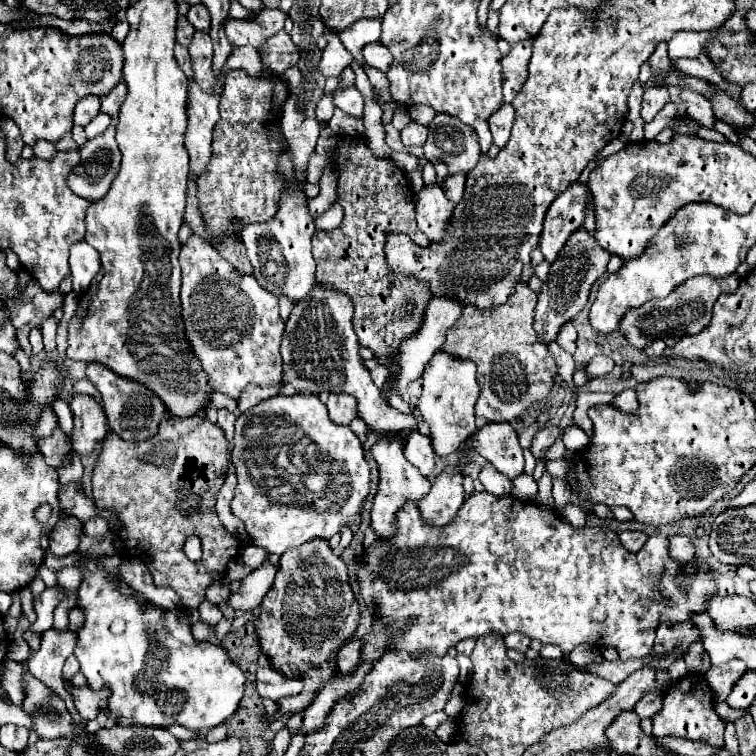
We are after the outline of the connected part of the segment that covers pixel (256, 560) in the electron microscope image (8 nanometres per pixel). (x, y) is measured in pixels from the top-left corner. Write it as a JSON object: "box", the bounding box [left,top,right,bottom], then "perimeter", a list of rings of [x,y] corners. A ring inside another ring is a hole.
{"box":[242,545,266,569],"perimeter":[[[246,545],[242,549],[242,560],[246,565],[250,565],[252,569],[256,569],[260,563],[264,563],[264,559],[266,559],[266,551],[262,547]]]}

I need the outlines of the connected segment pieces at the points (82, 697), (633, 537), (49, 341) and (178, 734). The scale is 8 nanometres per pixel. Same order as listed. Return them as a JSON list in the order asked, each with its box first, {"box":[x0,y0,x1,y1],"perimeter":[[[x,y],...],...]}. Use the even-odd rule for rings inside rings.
[{"box":[68,683,120,723],"perimeter":[[[70,683],[68,685],[68,691],[72,693],[74,701],[76,701],[76,709],[80,711],[80,715],[90,721],[90,719],[96,719],[98,713],[104,713],[108,719],[112,719],[114,723],[120,723],[120,715],[116,713],[110,713],[108,709],[108,697],[110,697],[110,691],[108,689],[100,689],[100,691],[94,691],[92,687],[84,685],[84,687],[72,687],[70,689]]]},{"box":[618,531,648,553],"perimeter":[[[622,531],[622,533],[618,535],[618,539],[620,539],[620,545],[622,545],[624,549],[628,549],[630,553],[638,553],[638,551],[644,547],[648,535],[642,533],[642,531]]]},{"box":[42,317,58,353],"perimeter":[[[48,317],[42,323],[42,335],[44,335],[44,351],[46,353],[54,353],[56,351],[56,329],[58,329],[58,321],[54,317]]]},{"box":[164,725,200,741],"perimeter":[[[170,725],[170,727],[164,727],[164,729],[168,729],[168,731],[178,739],[178,741],[188,741],[188,739],[200,735],[200,733],[196,733],[196,731],[188,731],[188,729],[180,727],[180,725]]]}]

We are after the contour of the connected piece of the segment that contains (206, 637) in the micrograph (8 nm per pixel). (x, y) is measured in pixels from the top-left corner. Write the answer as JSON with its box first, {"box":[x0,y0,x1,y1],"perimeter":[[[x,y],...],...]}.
{"box":[190,623,214,641],"perimeter":[[[194,623],[190,627],[192,627],[192,637],[196,641],[210,641],[214,637],[214,627],[208,627],[204,623]]]}

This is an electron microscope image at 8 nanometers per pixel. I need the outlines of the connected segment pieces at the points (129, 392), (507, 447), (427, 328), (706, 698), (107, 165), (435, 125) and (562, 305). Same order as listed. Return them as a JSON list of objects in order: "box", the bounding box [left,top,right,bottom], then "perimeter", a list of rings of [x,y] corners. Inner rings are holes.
[{"box":[86,365,166,441],"perimeter":[[[88,365],[86,377],[98,387],[102,393],[102,407],[108,417],[108,427],[126,441],[146,441],[158,433],[160,421],[166,417],[166,409],[162,401],[144,385],[136,385],[134,381],[124,381],[124,377],[116,377],[110,369],[104,369],[104,365]]]},{"box":[470,423,524,479],"perimeter":[[[486,423],[470,439],[474,449],[486,457],[500,473],[508,479],[516,479],[524,469],[522,447],[518,445],[518,435],[512,425]]]},{"box":[388,297,466,393],"perimeter":[[[432,297],[428,309],[426,309],[426,317],[424,317],[424,325],[420,327],[420,331],[412,337],[408,337],[408,341],[404,341],[404,345],[400,345],[400,355],[392,357],[394,363],[400,367],[400,371],[394,375],[394,381],[388,381],[388,389],[394,393],[402,393],[414,379],[418,379],[424,373],[424,367],[428,365],[428,361],[432,359],[432,355],[440,349],[440,345],[446,341],[446,331],[458,321],[458,317],[462,315],[462,309],[466,305],[458,299],[450,299],[450,297]]]},{"box":[652,673,724,747],"perimeter":[[[692,673],[692,677],[684,677],[674,683],[664,693],[664,707],[658,715],[652,717],[652,735],[656,737],[682,737],[692,741],[706,741],[712,747],[724,745],[724,723],[714,711],[714,695],[704,679],[704,675]]]},{"box":[68,125,120,201],"perimeter":[[[114,125],[80,149],[80,163],[68,175],[68,187],[84,199],[98,201],[108,193],[110,181],[120,169],[120,149],[114,139]]]},{"box":[424,115,480,175],"perimeter":[[[436,115],[428,125],[428,141],[424,145],[424,155],[430,163],[442,161],[448,167],[448,175],[454,175],[458,171],[472,171],[472,167],[480,159],[480,145],[476,131],[468,129],[468,125],[464,125],[462,121],[456,121],[456,117]]]},{"box":[534,229,610,345],"perimeter":[[[576,229],[572,239],[566,241],[564,249],[558,253],[556,261],[550,265],[548,279],[542,283],[538,293],[538,303],[534,311],[534,331],[544,345],[556,341],[558,331],[564,323],[572,321],[588,301],[592,283],[606,273],[610,253],[598,245],[598,241],[586,233],[586,229]]]}]

